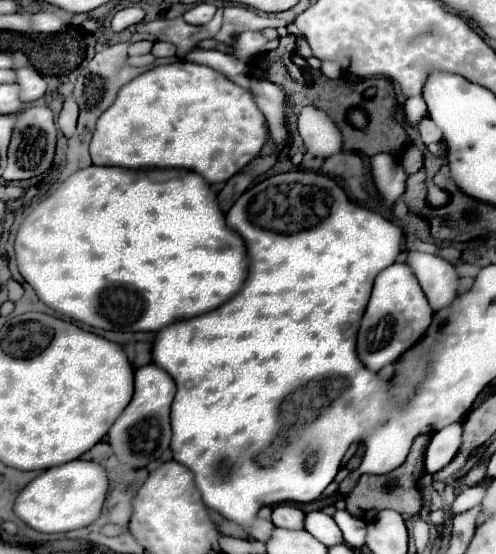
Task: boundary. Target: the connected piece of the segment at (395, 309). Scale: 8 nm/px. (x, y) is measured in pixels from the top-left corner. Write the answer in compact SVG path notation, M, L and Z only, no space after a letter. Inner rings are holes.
M405 263L389 265L377 275L369 305L361 319L357 339L359 359L371 371L379 371L387 363L393 363L423 337L431 323L431 317L433 309L429 309L429 303L425 301L425 295L421 293L417 279L413 277L413 271Z

